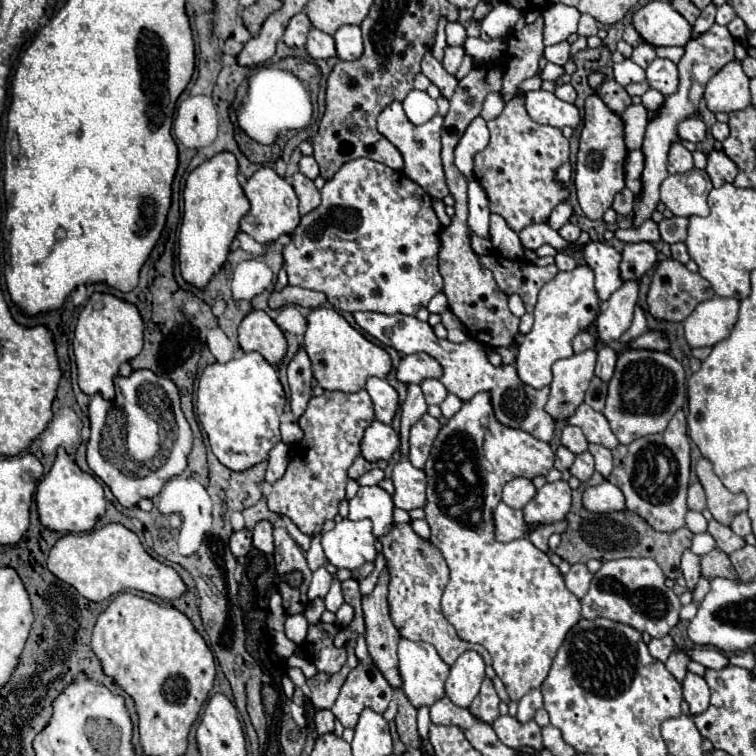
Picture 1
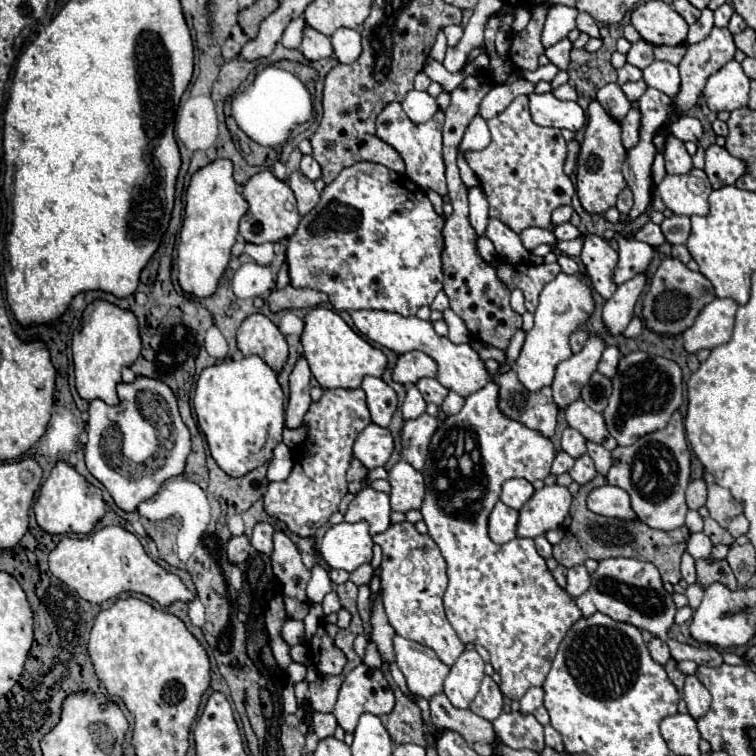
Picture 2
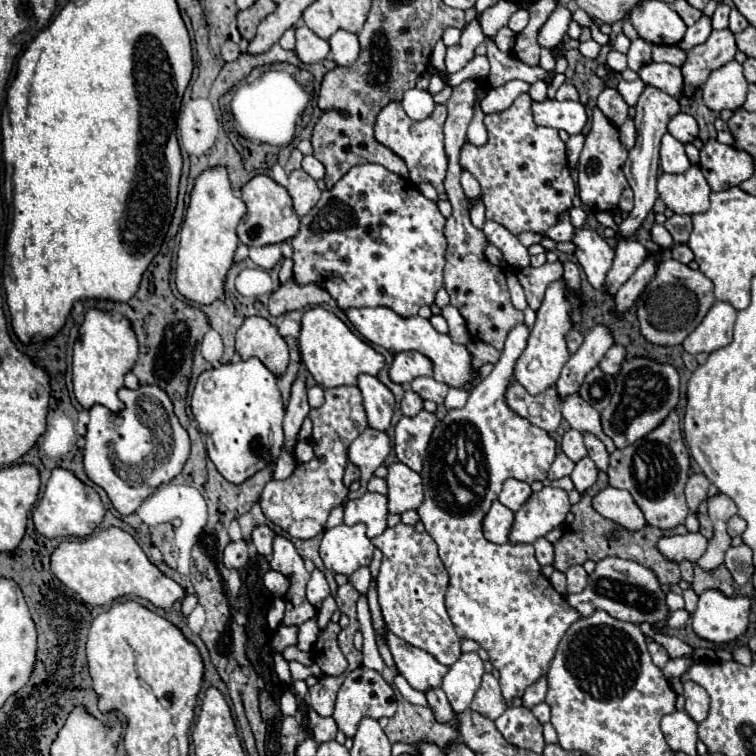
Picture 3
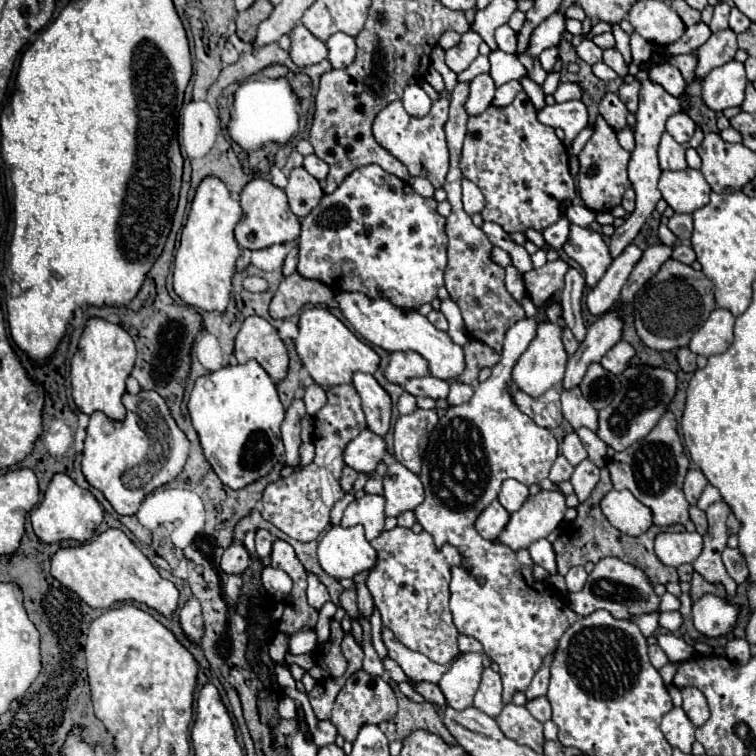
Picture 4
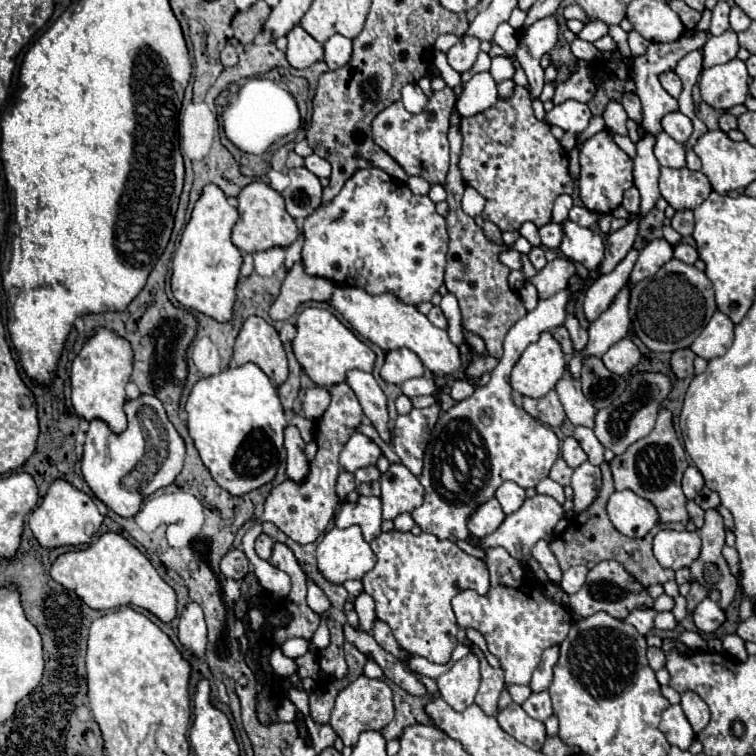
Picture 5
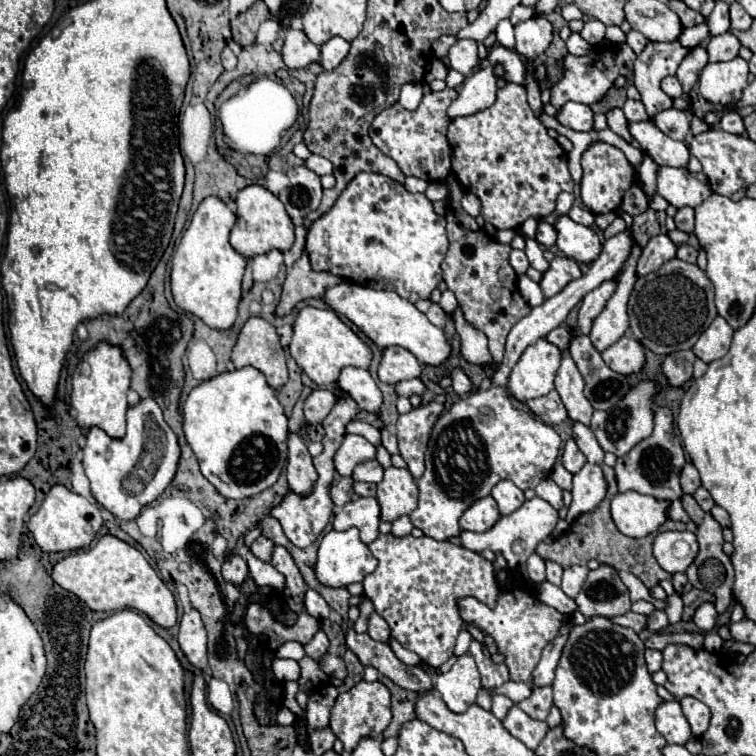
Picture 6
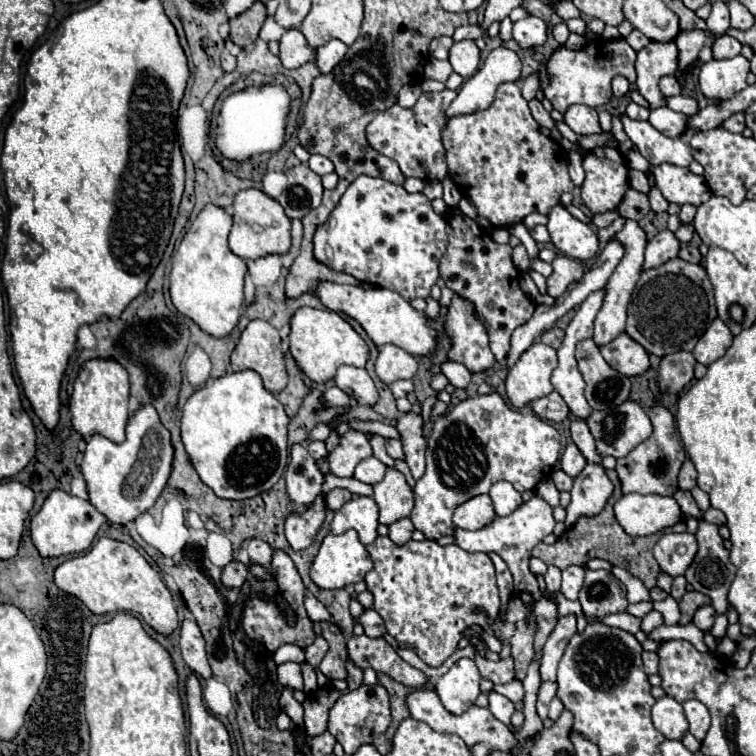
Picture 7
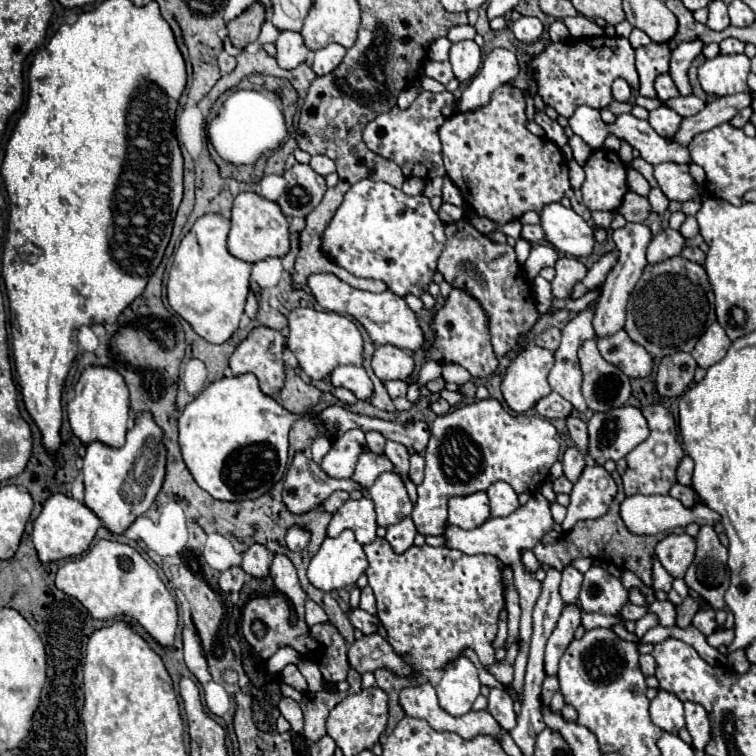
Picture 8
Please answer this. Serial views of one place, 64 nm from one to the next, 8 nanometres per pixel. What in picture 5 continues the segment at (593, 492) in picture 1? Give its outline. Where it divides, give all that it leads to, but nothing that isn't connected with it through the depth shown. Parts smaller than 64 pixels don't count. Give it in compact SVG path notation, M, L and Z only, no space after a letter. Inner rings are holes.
M630 490L612 492L606 512L614 528L630 538L642 538L654 528L654 524L658 524L656 508Z

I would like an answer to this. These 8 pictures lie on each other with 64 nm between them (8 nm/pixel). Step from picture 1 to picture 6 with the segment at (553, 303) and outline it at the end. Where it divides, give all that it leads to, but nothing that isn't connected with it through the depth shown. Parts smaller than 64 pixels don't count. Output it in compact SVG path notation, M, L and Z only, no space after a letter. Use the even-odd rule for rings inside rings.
M540 338L536 344L528 346L508 378L512 396L524 402L546 396L550 390L554 390L554 376L560 368L560 358L562 352L546 338Z

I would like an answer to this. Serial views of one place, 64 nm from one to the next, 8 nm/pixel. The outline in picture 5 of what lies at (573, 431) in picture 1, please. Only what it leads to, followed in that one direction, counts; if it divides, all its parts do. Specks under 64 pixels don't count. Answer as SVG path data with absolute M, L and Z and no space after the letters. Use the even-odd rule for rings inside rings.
M570 436L562 442L562 458L570 468L578 468L582 462L586 462L586 452L580 448L578 440Z

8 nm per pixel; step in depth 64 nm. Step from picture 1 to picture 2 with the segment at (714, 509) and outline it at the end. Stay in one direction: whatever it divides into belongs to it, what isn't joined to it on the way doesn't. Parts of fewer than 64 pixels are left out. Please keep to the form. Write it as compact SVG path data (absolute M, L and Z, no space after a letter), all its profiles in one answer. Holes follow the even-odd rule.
M704 470L704 480L708 486L708 502L706 508L710 510L710 516L720 524L720 526L728 526L730 520L738 514L742 514L742 502L734 500L734 496L716 484L716 480L710 476L710 472Z

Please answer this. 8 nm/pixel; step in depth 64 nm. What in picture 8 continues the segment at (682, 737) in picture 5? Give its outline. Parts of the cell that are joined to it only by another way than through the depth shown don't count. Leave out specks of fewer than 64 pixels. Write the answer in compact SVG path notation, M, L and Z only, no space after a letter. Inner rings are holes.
M660 690L658 696L650 702L650 716L658 728L670 734L678 734L686 724L682 702L666 690Z

